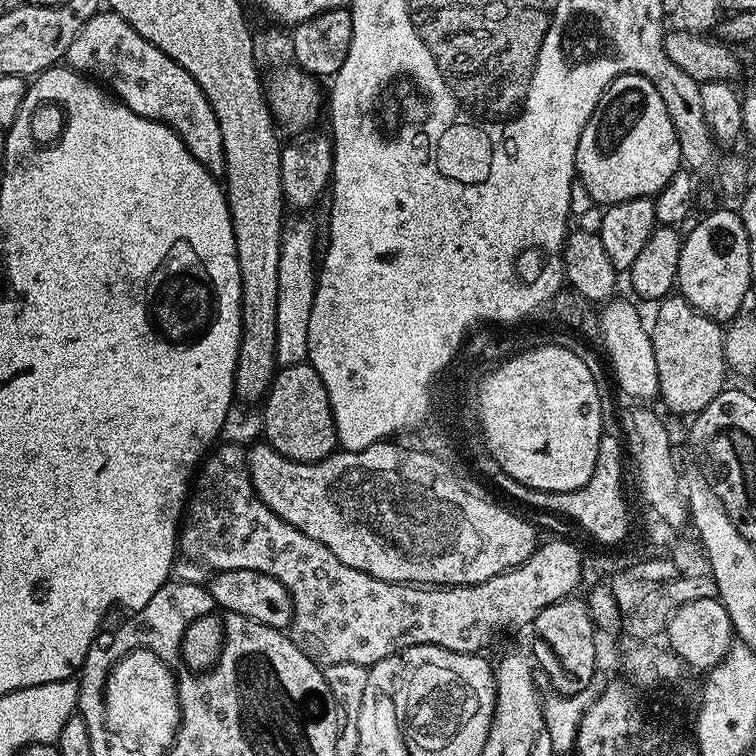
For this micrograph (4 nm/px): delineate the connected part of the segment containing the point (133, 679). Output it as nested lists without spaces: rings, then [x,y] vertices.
[[[144,652],[136,654],[134,658],[129,656],[124,664],[120,664],[120,668],[116,668],[116,672],[112,672],[104,723],[120,737],[137,745],[145,744],[148,748],[161,750],[172,747],[176,731],[181,728],[180,711],[176,709],[176,692],[172,692],[172,680],[168,680],[168,672],[164,672],[164,664],[160,664],[156,656],[148,656]]]

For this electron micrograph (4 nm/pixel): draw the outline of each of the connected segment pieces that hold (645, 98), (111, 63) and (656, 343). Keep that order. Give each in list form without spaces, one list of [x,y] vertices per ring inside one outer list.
[[[630,72],[626,76],[619,76],[618,79],[616,79],[616,81],[614,81],[602,94],[602,98],[598,102],[594,114],[590,114],[590,118],[582,130],[582,138],[578,138],[576,174],[579,187],[584,187],[585,194],[588,195],[594,203],[600,204],[599,206],[626,202],[630,198],[642,198],[643,196],[652,198],[655,197],[657,192],[662,190],[662,186],[666,186],[666,182],[670,182],[670,178],[674,178],[676,172],[681,171],[681,168],[682,161],[680,158],[680,147],[678,146],[678,138],[674,134],[674,122],[666,110],[666,102],[662,102],[662,94],[658,94],[658,90],[654,86],[654,82],[650,82],[644,76],[639,76],[636,72]]]
[[[101,10],[82,26],[78,38],[70,42],[67,67],[81,74],[91,74],[103,82],[134,114],[156,120],[172,128],[182,138],[186,150],[214,174],[224,171],[224,147],[218,118],[208,106],[206,94],[194,78],[178,62],[174,62],[158,46],[146,42],[122,17],[111,10]]]
[[[669,294],[659,301],[656,321],[651,321],[652,345],[654,346],[654,362],[658,362],[658,382],[660,383],[659,399],[672,412],[701,412],[726,387],[724,375],[729,375],[730,369],[724,357],[725,329],[717,321],[702,314],[690,302],[679,294]]]

